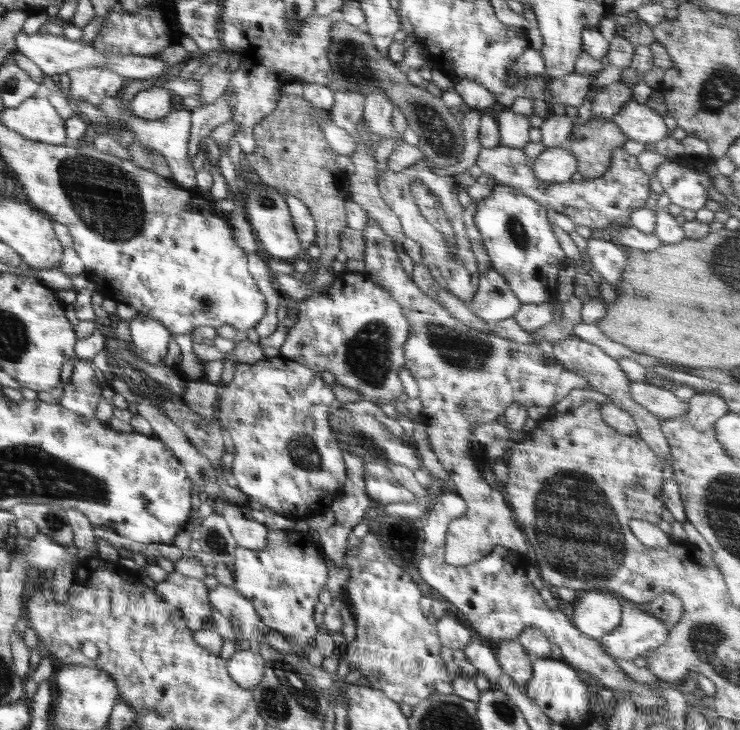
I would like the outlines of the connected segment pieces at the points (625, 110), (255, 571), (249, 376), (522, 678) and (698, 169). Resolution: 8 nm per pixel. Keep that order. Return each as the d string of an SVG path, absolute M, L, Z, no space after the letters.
M634 99L622 106L612 121L630 140L636 142L655 143L670 136L664 117L647 105L638 104Z
M294 529L268 530L268 546L264 554L236 546L232 572L235 579L234 588L245 595L254 605L262 622L280 633L290 641L294 650L306 656L314 648L313 640L318 634L318 625L313 620L314 608L318 603L318 594L326 588L328 572L324 562L324 554L320 544L314 544L309 533L300 533Z
M274 356L272 358L264 358L256 364L238 363L235 368L234 378L230 384L223 387L220 401L220 423L232 436L232 446L234 446L234 462L230 473L233 474L240 489L248 498L256 499L264 507L274 510L278 515L284 516L295 522L304 521L306 519L322 517L329 509L332 508L337 495L343 490L346 481L345 461L341 448L337 445L335 436L330 429L330 413L342 407L342 403L336 399L332 393L332 385L326 383L319 373L310 370L307 366L294 362L284 356Z
M503 640L495 648L498 662L502 670L514 680L514 684L521 689L532 678L532 664L534 658L519 643L514 640Z
M710 156L699 159L693 168L692 166L680 166L680 164L674 163L674 161L665 162L658 166L656 176L658 176L664 193L668 195L672 204L694 211L706 206L706 202L708 202L708 188L713 186L712 176L710 176L707 168L706 161L708 159L710 159Z

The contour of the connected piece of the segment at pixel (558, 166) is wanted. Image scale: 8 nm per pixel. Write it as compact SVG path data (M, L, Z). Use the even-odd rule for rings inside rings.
M568 146L546 149L534 159L532 169L540 181L570 182L578 170L578 159Z

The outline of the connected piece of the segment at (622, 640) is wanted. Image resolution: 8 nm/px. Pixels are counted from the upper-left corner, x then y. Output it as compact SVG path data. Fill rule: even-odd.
M622 599L621 603L621 622L617 629L598 640L606 655L612 660L634 660L649 649L666 644L671 629L668 624L648 613L639 603L628 599Z

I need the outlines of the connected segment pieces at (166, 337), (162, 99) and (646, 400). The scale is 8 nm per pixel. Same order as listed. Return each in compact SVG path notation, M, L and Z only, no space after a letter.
M138 313L129 322L129 329L131 342L142 360L148 364L164 361L172 334L162 322Z
M162 86L138 92L130 104L133 108L134 117L148 121L164 118L174 110L172 93L168 88Z
M630 381L628 392L634 402L641 404L660 420L688 413L688 402L681 401L672 391L658 388L653 384L644 381Z

